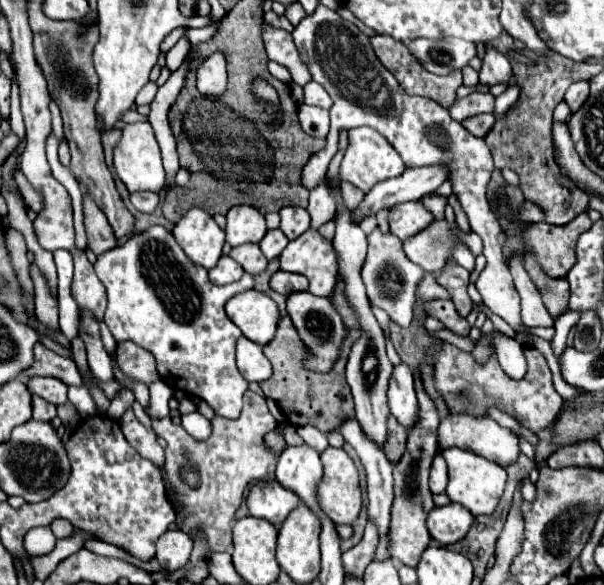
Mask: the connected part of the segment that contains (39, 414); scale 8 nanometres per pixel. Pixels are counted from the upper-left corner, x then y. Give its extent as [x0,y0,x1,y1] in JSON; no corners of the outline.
[33,396,57,422]

